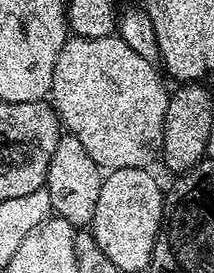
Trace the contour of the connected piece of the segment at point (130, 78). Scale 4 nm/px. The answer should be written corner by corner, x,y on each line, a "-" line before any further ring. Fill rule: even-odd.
119,36
110,38
77,38
69,37
58,56
58,64
54,64
54,80
52,81
51,105
55,106
63,129
78,140
82,140
82,148
90,152
90,160
98,164
101,171
118,168
144,168
147,162
157,161
164,148
164,117
168,107
170,90
164,87
165,79
161,71
155,70
153,63
147,58
138,56
130,44
126,44

